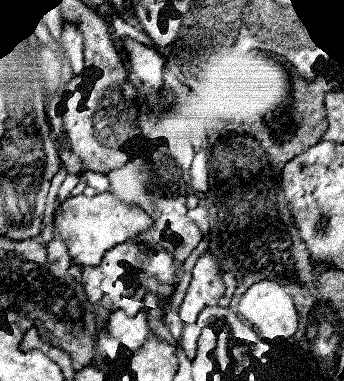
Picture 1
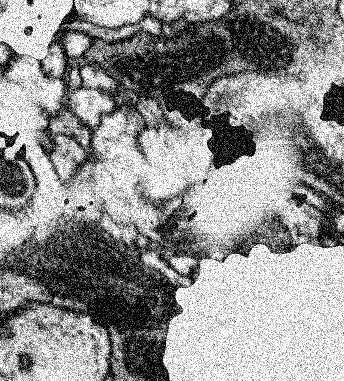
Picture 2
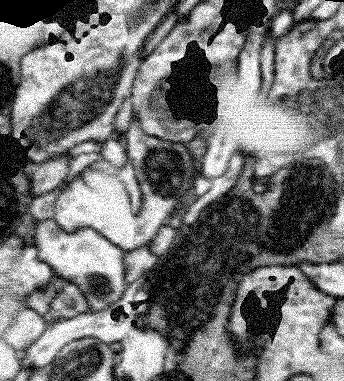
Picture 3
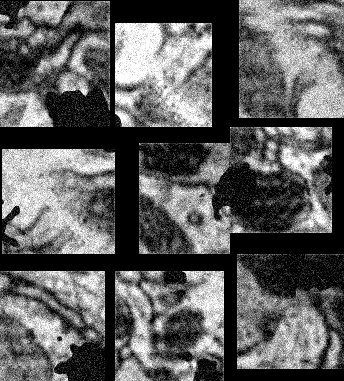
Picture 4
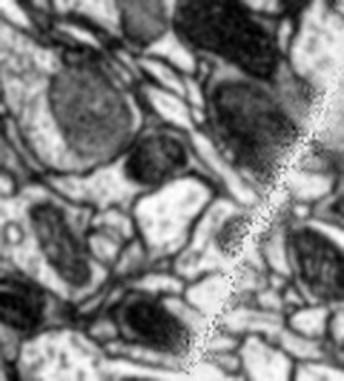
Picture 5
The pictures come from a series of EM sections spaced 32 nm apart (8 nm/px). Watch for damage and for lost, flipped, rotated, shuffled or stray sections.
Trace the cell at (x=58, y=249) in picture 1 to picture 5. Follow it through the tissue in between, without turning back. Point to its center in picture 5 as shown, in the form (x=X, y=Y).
(x=105, y=251)

